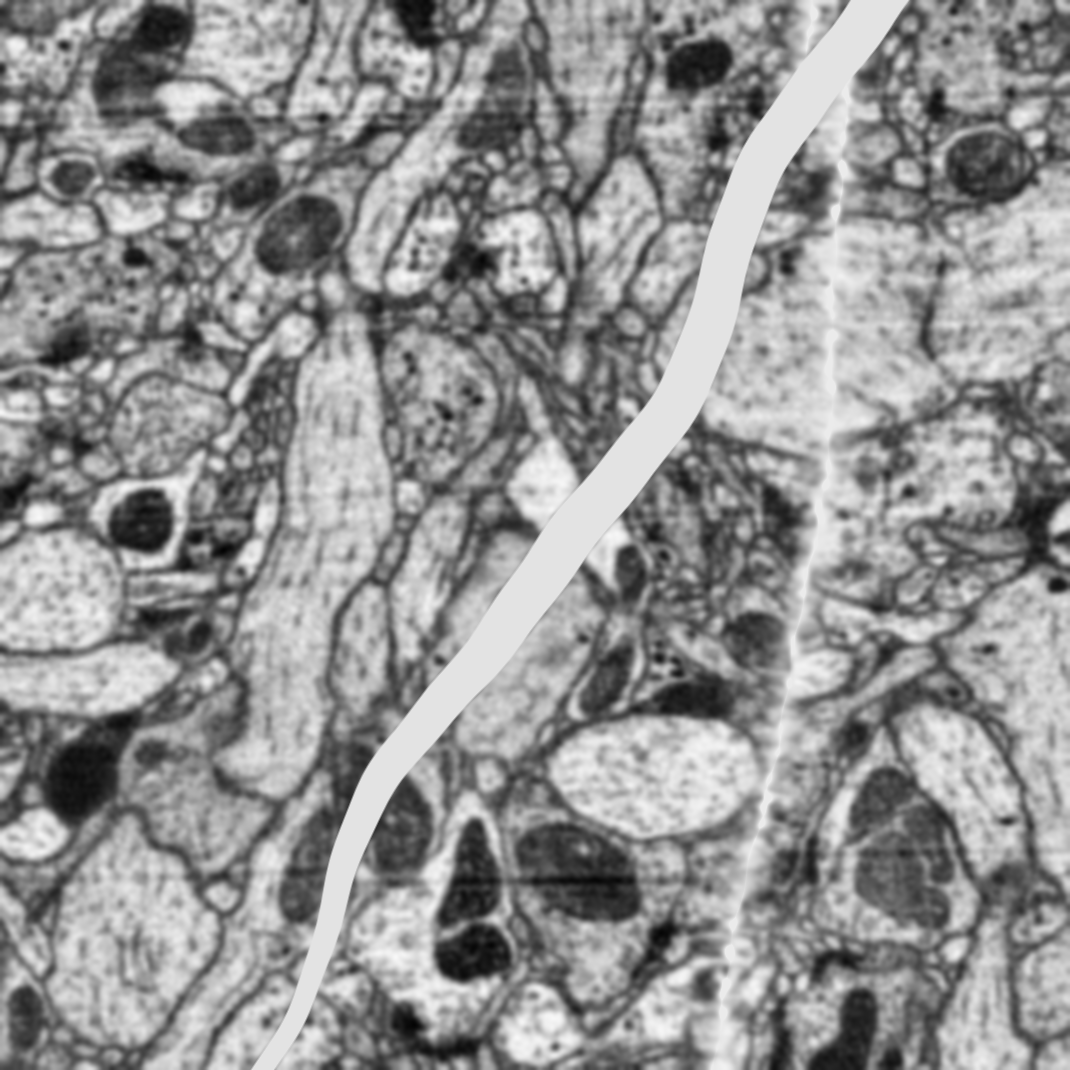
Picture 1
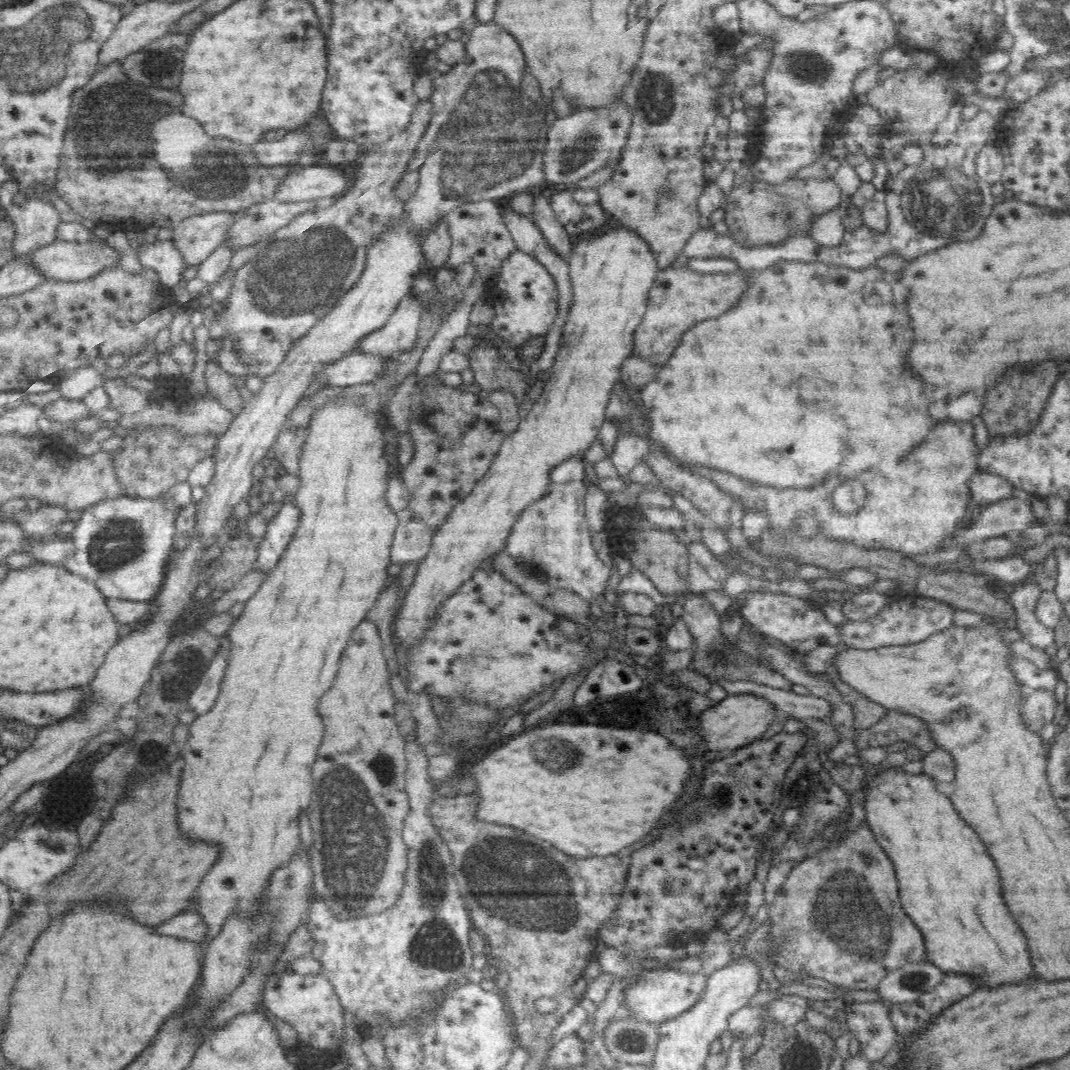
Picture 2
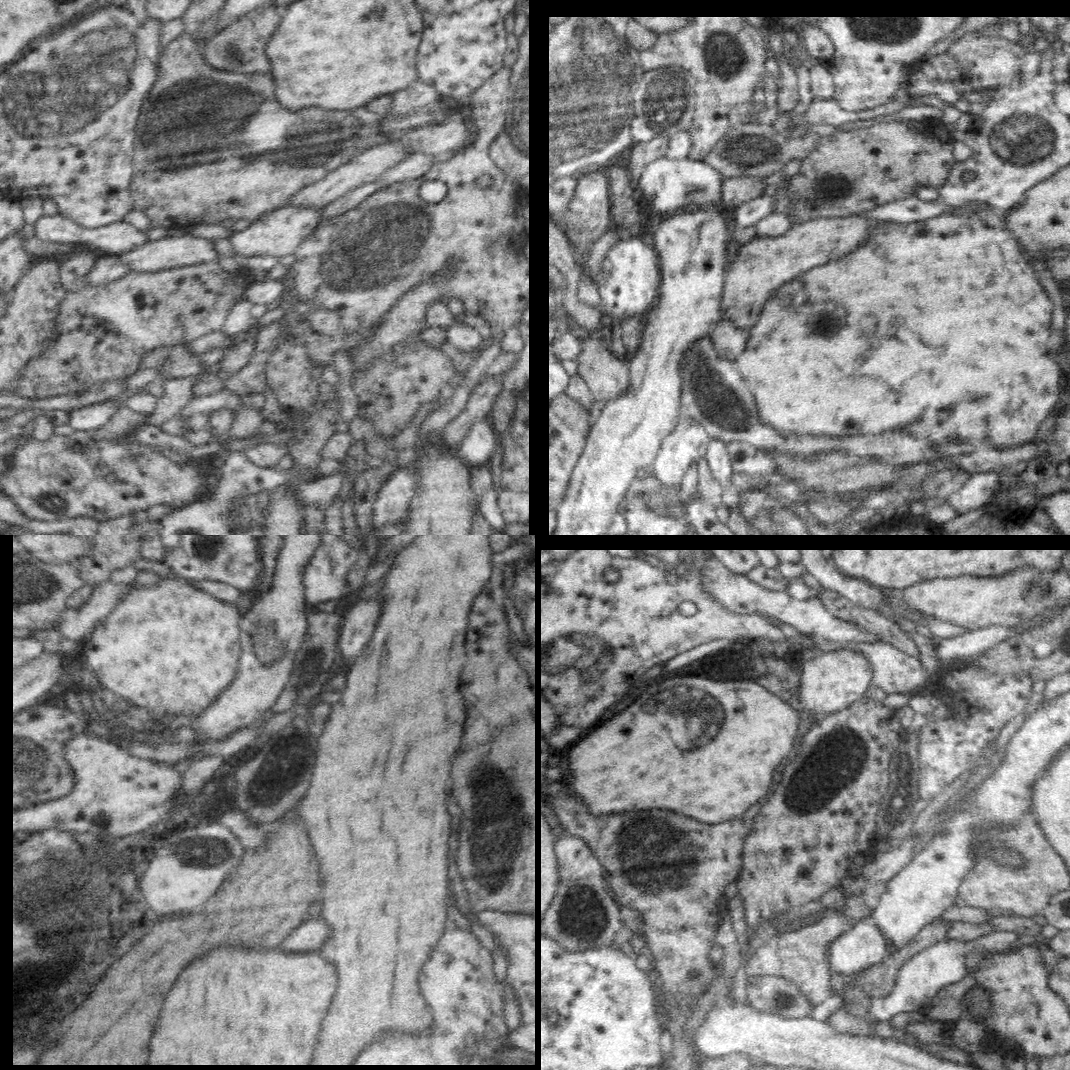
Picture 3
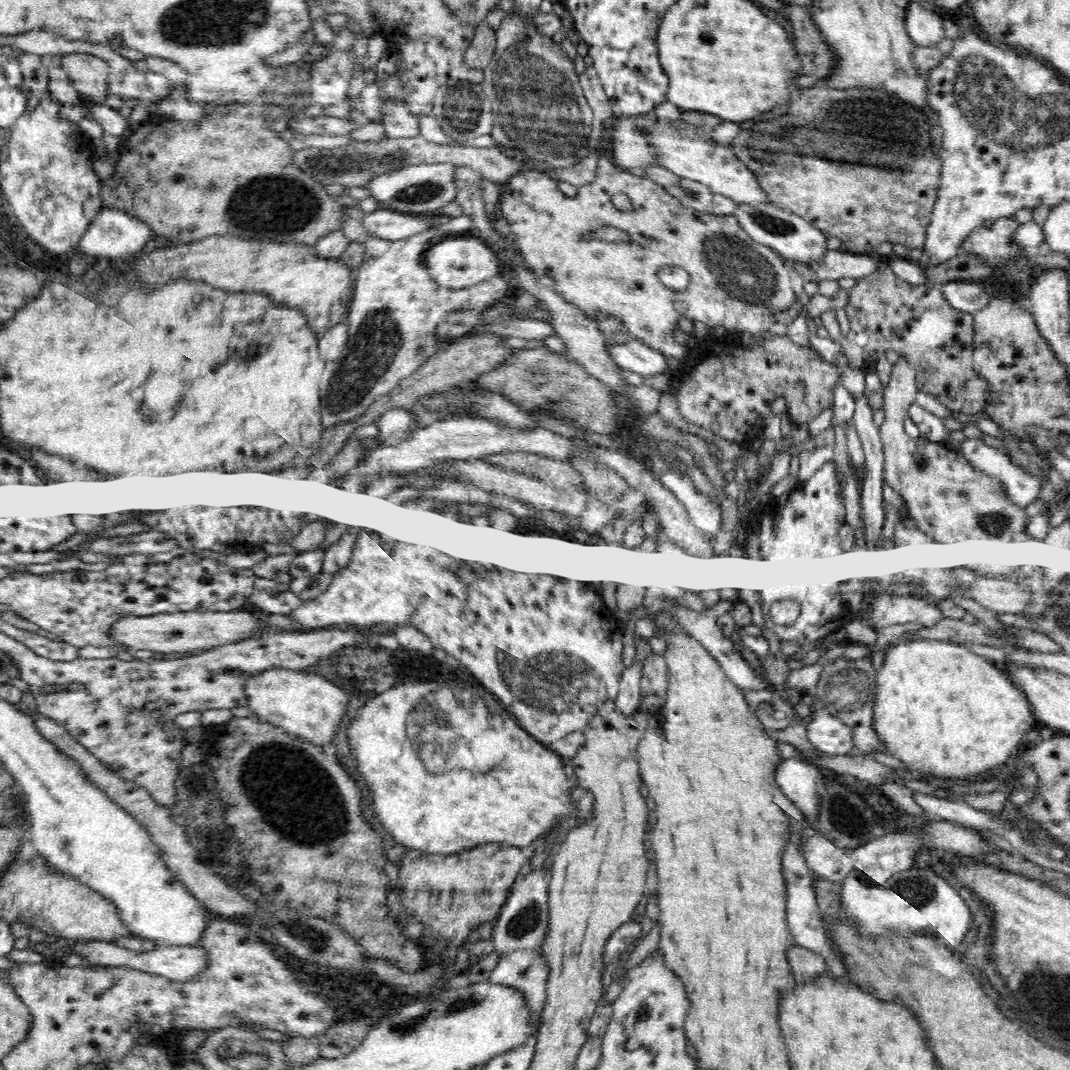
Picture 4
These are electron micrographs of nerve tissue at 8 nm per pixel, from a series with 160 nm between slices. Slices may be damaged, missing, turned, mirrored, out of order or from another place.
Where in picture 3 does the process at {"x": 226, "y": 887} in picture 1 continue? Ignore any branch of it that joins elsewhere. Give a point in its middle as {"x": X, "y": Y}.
{"x": 310, "y": 937}

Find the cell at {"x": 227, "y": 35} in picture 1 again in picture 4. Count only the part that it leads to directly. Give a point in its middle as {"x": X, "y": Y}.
{"x": 724, "y": 58}

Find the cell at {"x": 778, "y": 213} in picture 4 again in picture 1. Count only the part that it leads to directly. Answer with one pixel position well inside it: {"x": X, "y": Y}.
{"x": 125, "y": 214}

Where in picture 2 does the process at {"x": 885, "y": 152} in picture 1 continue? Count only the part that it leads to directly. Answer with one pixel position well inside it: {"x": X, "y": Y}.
{"x": 759, "y": 214}

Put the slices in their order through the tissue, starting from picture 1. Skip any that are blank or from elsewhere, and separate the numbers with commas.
1, 2, 3, 4

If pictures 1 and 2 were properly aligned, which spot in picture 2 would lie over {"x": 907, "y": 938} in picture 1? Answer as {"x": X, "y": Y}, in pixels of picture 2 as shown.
{"x": 856, "y": 973}

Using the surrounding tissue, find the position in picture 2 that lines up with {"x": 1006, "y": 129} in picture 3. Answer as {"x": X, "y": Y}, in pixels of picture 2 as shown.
{"x": 927, "y": 193}

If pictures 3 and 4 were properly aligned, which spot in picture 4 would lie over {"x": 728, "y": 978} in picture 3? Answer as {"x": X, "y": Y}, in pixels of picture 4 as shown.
{"x": 391, "y": 1014}

